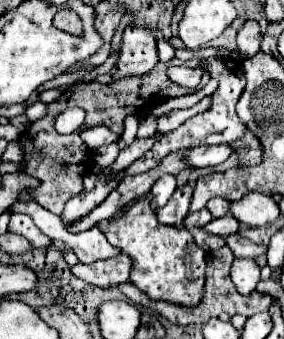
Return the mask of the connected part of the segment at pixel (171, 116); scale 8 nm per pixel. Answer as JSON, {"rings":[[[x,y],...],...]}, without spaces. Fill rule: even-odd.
{"rings":[[[205,97],[203,101],[199,101],[197,105],[189,107],[189,109],[181,109],[181,111],[169,111],[161,117],[157,117],[157,133],[169,133],[173,129],[177,129],[181,123],[185,123],[189,117],[197,115],[197,113],[203,113],[209,105],[209,97]]]}

